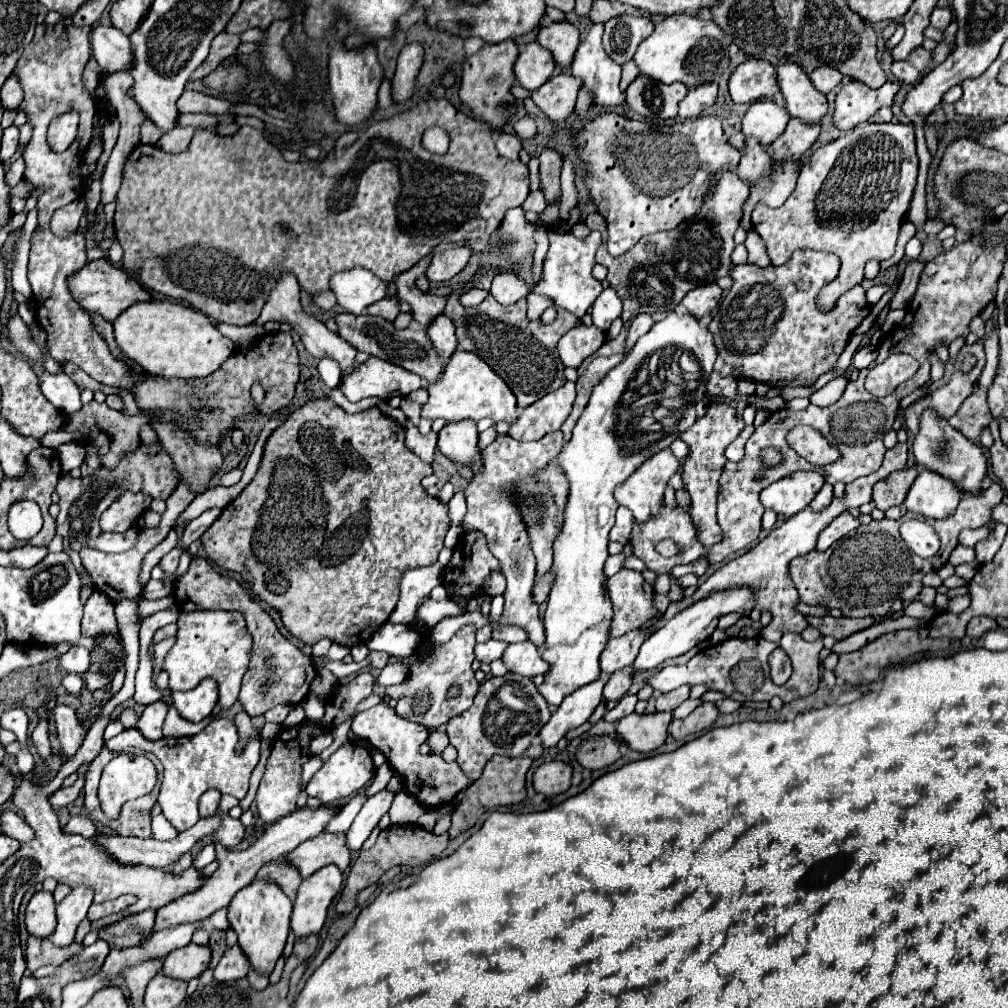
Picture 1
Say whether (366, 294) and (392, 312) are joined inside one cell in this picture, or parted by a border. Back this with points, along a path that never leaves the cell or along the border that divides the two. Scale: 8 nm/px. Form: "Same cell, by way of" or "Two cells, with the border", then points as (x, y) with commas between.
Two cells, with the border (364, 312), (365, 309), (368, 306), (370, 306), (370, 304), (377, 302), (378, 299), (387, 298), (390, 295)

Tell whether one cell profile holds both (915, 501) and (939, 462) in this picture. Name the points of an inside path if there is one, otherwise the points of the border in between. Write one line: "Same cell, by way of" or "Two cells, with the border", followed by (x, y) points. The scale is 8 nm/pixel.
Two cells, with the border (920, 470), (927, 470), (939, 474), (941, 477), (947, 478), (947, 481), (953, 482), (953, 485), (956, 486), (958, 490), (960, 490), (962, 495)

